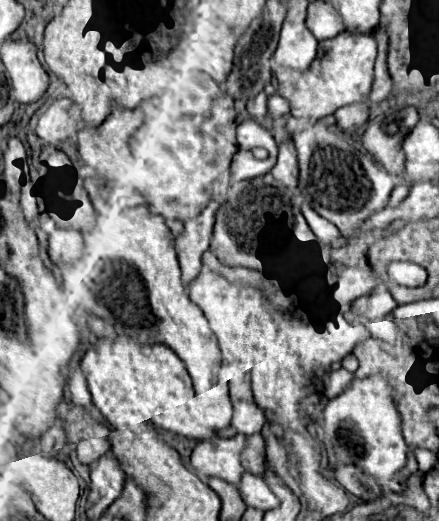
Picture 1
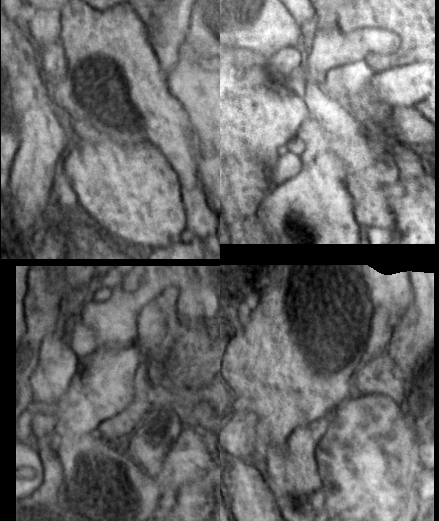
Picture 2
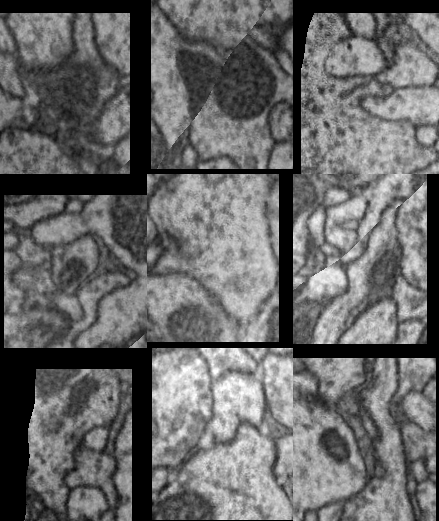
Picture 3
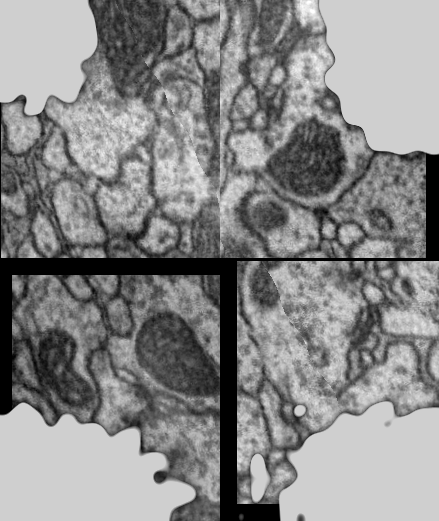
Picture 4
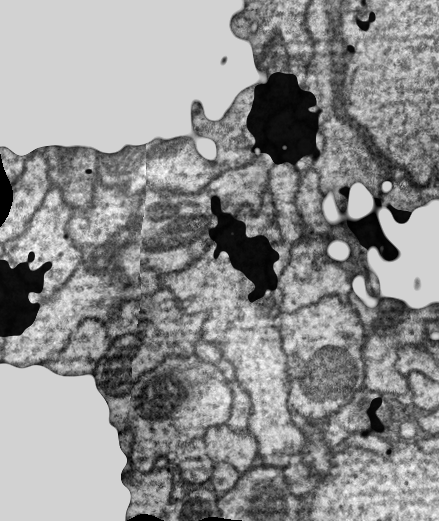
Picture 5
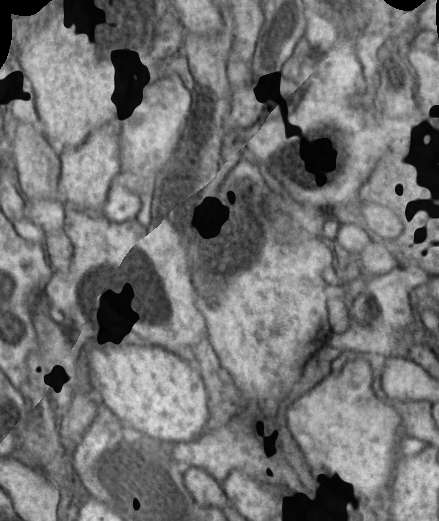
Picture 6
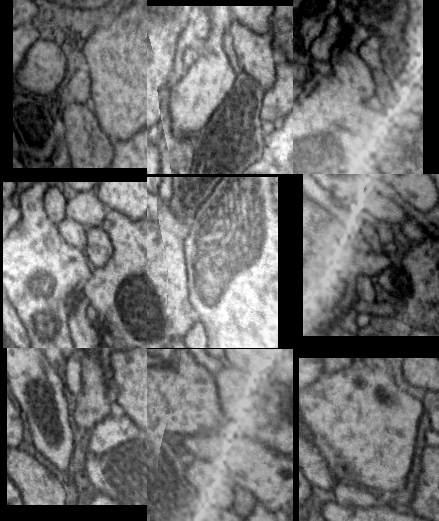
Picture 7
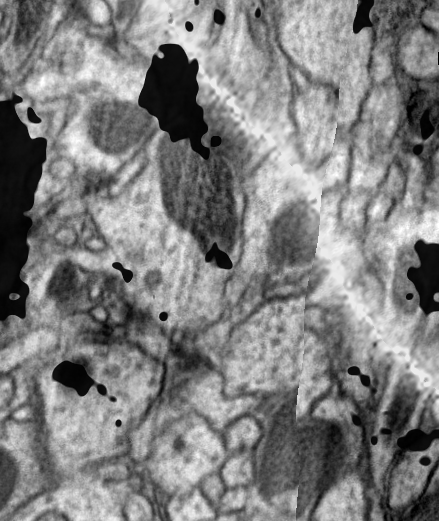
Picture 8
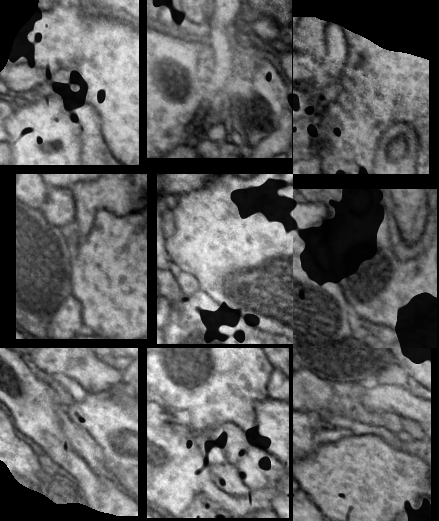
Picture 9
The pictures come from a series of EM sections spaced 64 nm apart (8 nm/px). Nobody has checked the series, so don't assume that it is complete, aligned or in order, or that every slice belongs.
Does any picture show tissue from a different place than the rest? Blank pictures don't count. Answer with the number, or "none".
5

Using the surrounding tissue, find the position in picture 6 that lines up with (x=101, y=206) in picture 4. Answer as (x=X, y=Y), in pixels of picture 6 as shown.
(x=65, y=166)

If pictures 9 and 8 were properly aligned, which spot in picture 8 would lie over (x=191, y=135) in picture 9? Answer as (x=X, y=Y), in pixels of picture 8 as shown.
(x=114, y=334)

